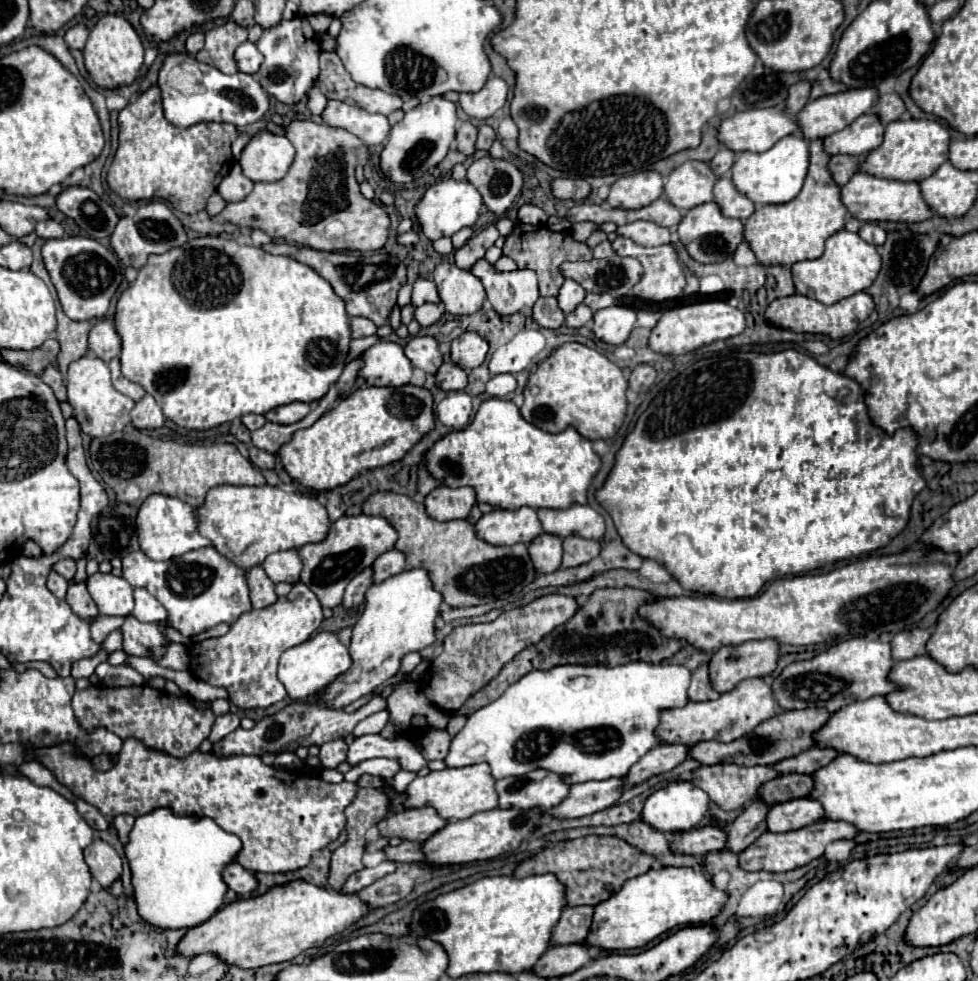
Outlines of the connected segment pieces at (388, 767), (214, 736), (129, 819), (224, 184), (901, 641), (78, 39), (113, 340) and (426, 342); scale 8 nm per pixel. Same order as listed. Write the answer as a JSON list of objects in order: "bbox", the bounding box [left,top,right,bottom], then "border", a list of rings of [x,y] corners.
[{"bbox":[345,759,401,781],"border":[[[367,759],[359,765],[355,765],[349,773],[345,773],[345,779],[347,781],[359,781],[361,775],[369,773],[369,775],[377,775],[377,777],[383,777],[385,781],[391,781],[393,775],[401,769],[399,761],[397,759]]]},{"bbox":[209,713,239,743],"border":[[[225,713],[225,715],[219,715],[215,719],[215,725],[213,725],[213,731],[209,735],[209,741],[215,743],[219,739],[223,739],[227,733],[235,731],[239,727],[239,717],[235,713]]]},{"bbox":[113,815,135,845],"border":[[[117,815],[117,817],[113,819],[113,825],[115,825],[117,833],[119,833],[119,841],[121,841],[123,845],[127,843],[127,837],[129,837],[129,833],[131,833],[131,829],[133,829],[133,823],[135,823],[135,817],[133,817],[133,815]]]},{"bbox":[217,163,253,201],"border":[[[235,163],[229,171],[229,175],[221,181],[217,193],[225,199],[225,201],[241,201],[243,197],[247,197],[247,193],[251,193],[253,189],[253,181],[247,179],[241,171],[241,165]]]},{"bbox":[891,629,931,661],"border":[[[905,629],[901,633],[897,633],[891,641],[893,653],[895,657],[899,657],[899,661],[903,659],[913,659],[919,655],[927,655],[927,641],[929,641],[931,633],[927,629]]]},{"bbox":[65,23,89,49],"border":[[[77,23],[75,27],[71,27],[71,29],[65,33],[65,43],[67,43],[71,49],[83,49],[87,37],[89,37],[89,29],[87,29],[83,23]]]},{"bbox":[89,319,121,363],"border":[[[101,319],[91,327],[89,349],[105,363],[109,363],[113,357],[121,355],[121,337],[119,337],[113,321]]]},{"bbox":[405,337,443,375],"border":[[[413,337],[405,345],[405,355],[413,363],[413,367],[419,367],[429,375],[435,375],[443,363],[443,355],[435,337]]]}]

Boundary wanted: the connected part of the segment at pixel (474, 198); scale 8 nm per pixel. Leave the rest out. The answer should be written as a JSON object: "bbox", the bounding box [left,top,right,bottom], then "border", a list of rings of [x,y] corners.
{"bbox":[415,179,483,241],"border":[[[443,179],[425,191],[423,199],[415,207],[415,213],[417,213],[417,219],[421,223],[425,237],[435,241],[439,237],[451,237],[463,227],[473,227],[481,215],[481,209],[483,209],[481,193],[469,181]]]}

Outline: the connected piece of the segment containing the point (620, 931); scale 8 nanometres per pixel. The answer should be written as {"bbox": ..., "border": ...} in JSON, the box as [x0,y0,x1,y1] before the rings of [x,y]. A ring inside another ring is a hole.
{"bbox":[591,867,729,951],"border":[[[691,867],[649,869],[629,879],[623,889],[595,907],[595,925],[591,925],[591,945],[607,951],[645,947],[655,937],[685,925],[703,925],[721,913],[729,895],[713,885],[711,877]]]}

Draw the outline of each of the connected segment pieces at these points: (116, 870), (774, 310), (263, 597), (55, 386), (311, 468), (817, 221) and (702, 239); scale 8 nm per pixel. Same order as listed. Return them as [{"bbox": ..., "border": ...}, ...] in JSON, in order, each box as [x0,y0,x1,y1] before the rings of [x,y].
[{"bbox":[85,839,121,889],"border":[[[95,839],[87,849],[85,849],[85,863],[89,865],[91,869],[91,875],[93,879],[109,889],[111,883],[115,879],[119,879],[121,875],[121,857],[119,853],[109,845],[105,843],[103,839]]]},{"bbox":[765,291,875,339],"border":[[[863,291],[855,293],[847,299],[841,299],[835,305],[823,305],[823,303],[809,299],[809,297],[803,297],[803,295],[791,295],[791,297],[775,299],[767,307],[765,317],[773,325],[783,327],[783,329],[791,329],[795,333],[823,333],[823,335],[829,335],[831,339],[841,339],[841,337],[853,333],[857,329],[857,325],[873,313],[873,309],[875,309],[875,303],[873,303],[871,295],[863,293]]]},{"bbox":[247,567,277,609],"border":[[[253,567],[251,571],[247,571],[247,583],[249,583],[249,589],[251,589],[251,603],[253,603],[255,609],[267,607],[267,605],[277,601],[275,585],[267,577],[263,567]]]},{"bbox":[41,367,67,403],"border":[[[57,367],[45,369],[45,373],[41,375],[41,379],[43,379],[43,383],[47,383],[47,385],[53,389],[55,397],[57,397],[61,403],[67,401],[67,395],[65,395],[65,381],[63,381],[63,377],[61,377],[61,373],[59,373]]]},{"bbox":[279,387,433,491],"border":[[[363,387],[347,395],[337,407],[317,419],[309,429],[297,431],[295,437],[287,445],[283,445],[283,449],[279,449],[279,457],[285,471],[303,487],[315,491],[329,491],[345,485],[363,469],[377,469],[403,459],[413,449],[413,445],[419,443],[423,435],[429,433],[433,427],[433,397],[425,387]]]},{"bbox":[745,139,847,267],"border":[[[811,139],[809,147],[811,147],[811,165],[809,165],[809,173],[807,173],[807,179],[805,179],[805,185],[803,185],[801,193],[793,201],[783,203],[783,205],[757,207],[755,213],[745,221],[745,241],[749,243],[753,253],[757,255],[759,263],[765,265],[765,267],[769,267],[769,265],[793,265],[797,261],[821,257],[827,237],[831,237],[833,233],[837,233],[845,227],[847,209],[841,201],[841,187],[835,183],[835,179],[829,171],[831,155],[825,151],[823,139]]]},{"bbox":[679,201,743,263],"border":[[[711,201],[707,205],[699,205],[695,209],[689,209],[683,221],[679,223],[679,237],[685,245],[687,253],[699,261],[699,263],[721,263],[725,259],[731,259],[737,245],[743,241],[743,221],[725,217],[721,213],[721,207]]]}]

